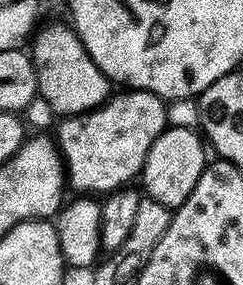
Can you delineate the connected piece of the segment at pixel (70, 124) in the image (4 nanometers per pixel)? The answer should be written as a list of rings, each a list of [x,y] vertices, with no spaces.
[[[125,91],[104,107],[60,122],[57,146],[64,160],[70,188],[79,195],[114,194],[142,176],[153,144],[169,127],[168,104],[148,91]]]

